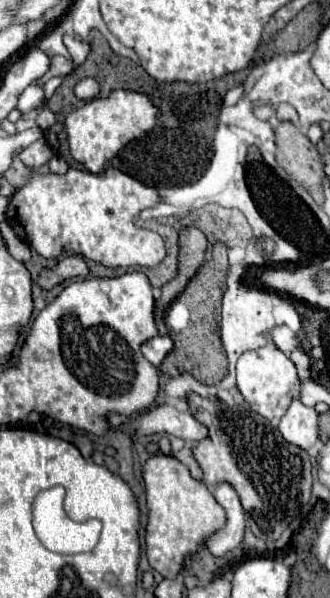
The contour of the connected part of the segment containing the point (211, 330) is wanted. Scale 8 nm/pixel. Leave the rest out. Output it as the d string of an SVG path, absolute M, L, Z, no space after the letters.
M214 244L210 260L200 268L198 276L180 294L180 302L190 310L190 324L182 332L170 332L174 340L174 350L168 354L166 366L168 376L172 376L172 366L196 366L194 376L206 384L216 384L228 374L228 360L220 342L220 308L222 294L226 290L226 272L228 272L228 248L224 244Z

